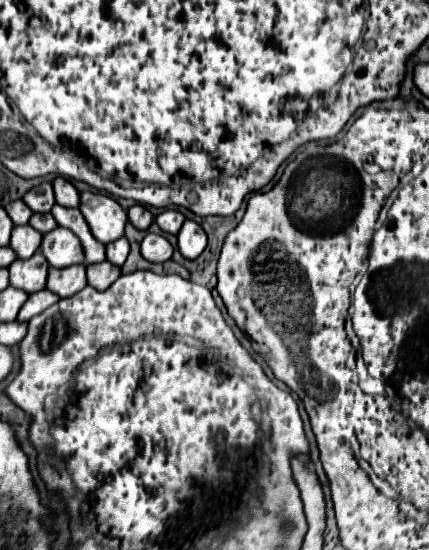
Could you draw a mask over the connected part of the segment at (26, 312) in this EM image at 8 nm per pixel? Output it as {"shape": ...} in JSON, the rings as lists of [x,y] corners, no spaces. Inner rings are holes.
{"shape":[[[42,289],[40,293],[32,293],[32,295],[28,297],[26,305],[20,309],[18,321],[22,321],[22,323],[24,323],[24,321],[30,321],[30,319],[36,317],[38,313],[42,313],[42,311],[46,311],[50,305],[54,305],[58,299],[60,299],[60,297],[54,295],[54,293],[50,293],[48,289]]]}

